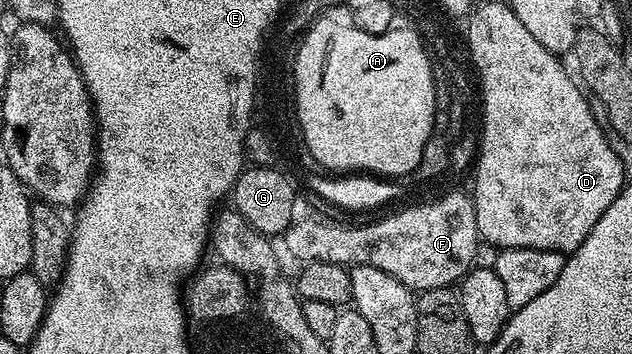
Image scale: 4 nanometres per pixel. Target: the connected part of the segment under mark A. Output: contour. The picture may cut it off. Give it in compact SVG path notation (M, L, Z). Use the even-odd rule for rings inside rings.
M317 18L312 21L307 31L300 37L299 46L303 51L302 60L297 60L297 89L299 90L299 115L305 123L305 136L309 156L315 154L321 168L334 168L337 174L376 174L381 178L405 178L409 172L415 170L423 156L428 136L431 134L435 122L436 92L433 81L432 66L429 55L422 43L422 37L412 27L403 29L389 29L383 34L365 34L353 28L349 22L340 24L337 20L323 20Z

